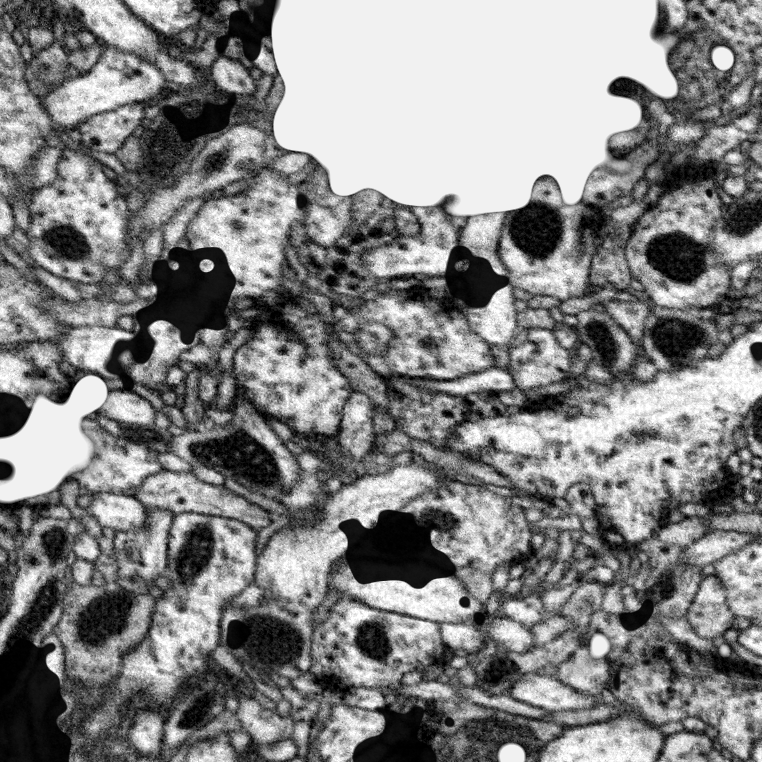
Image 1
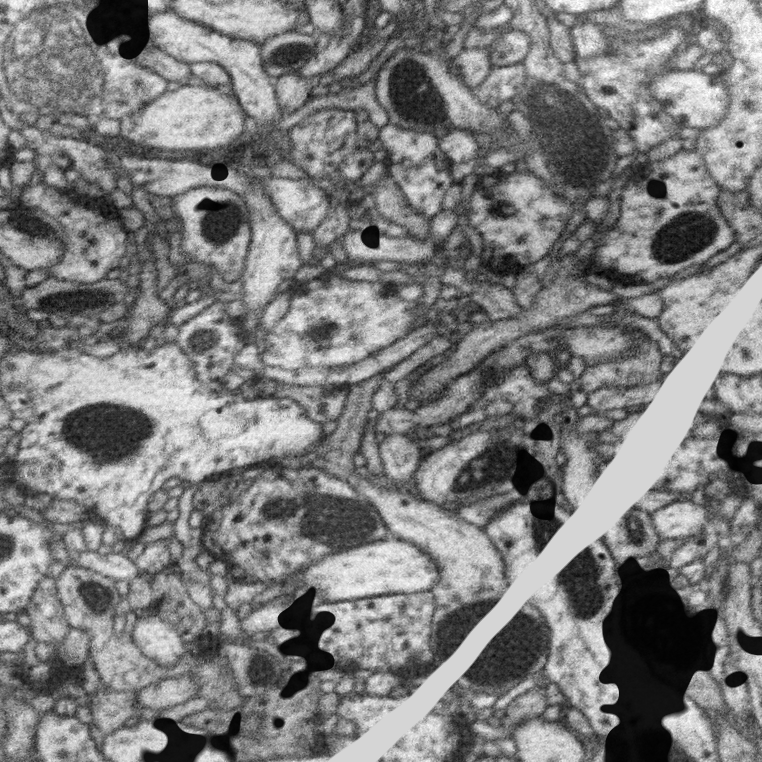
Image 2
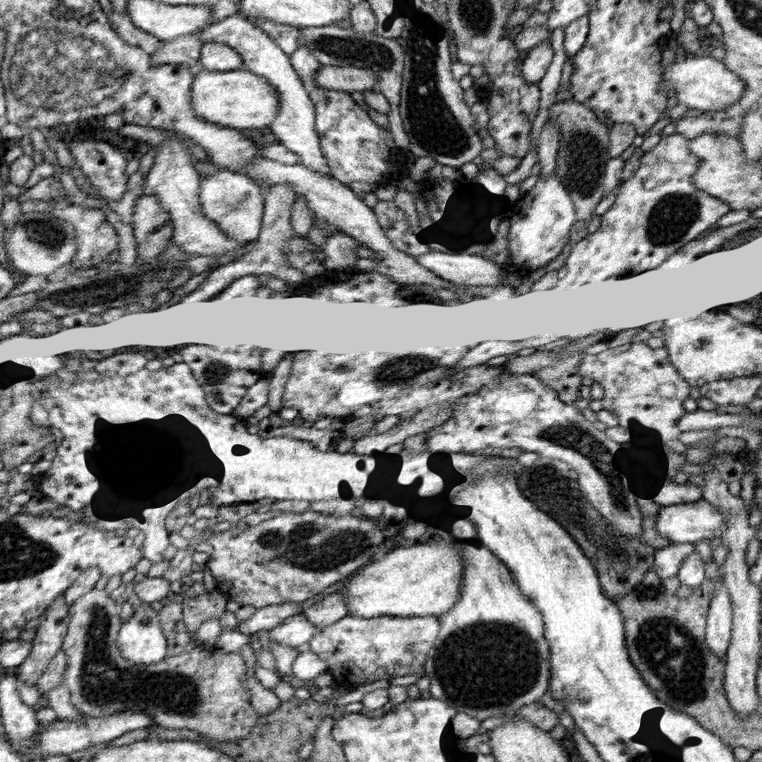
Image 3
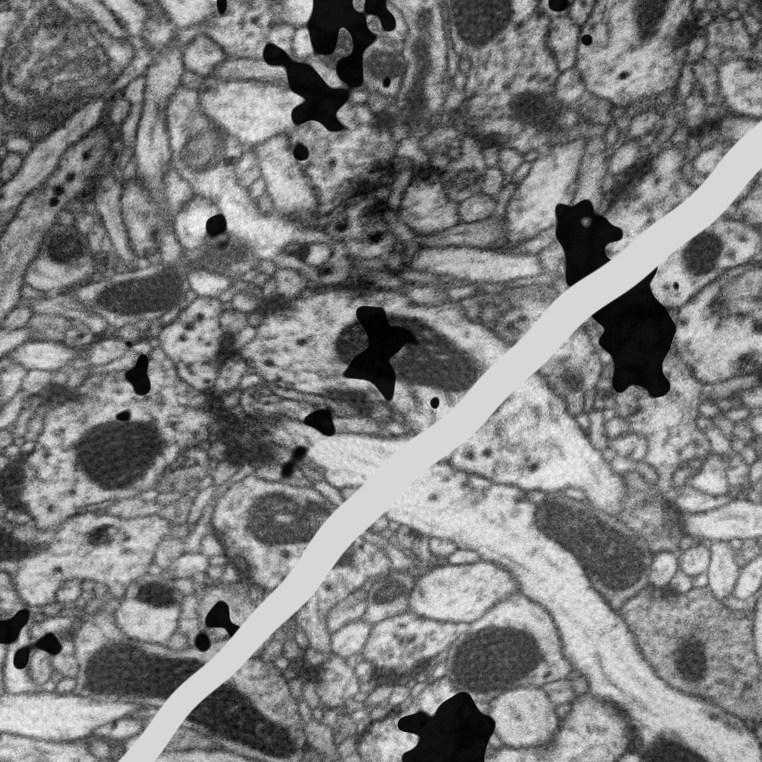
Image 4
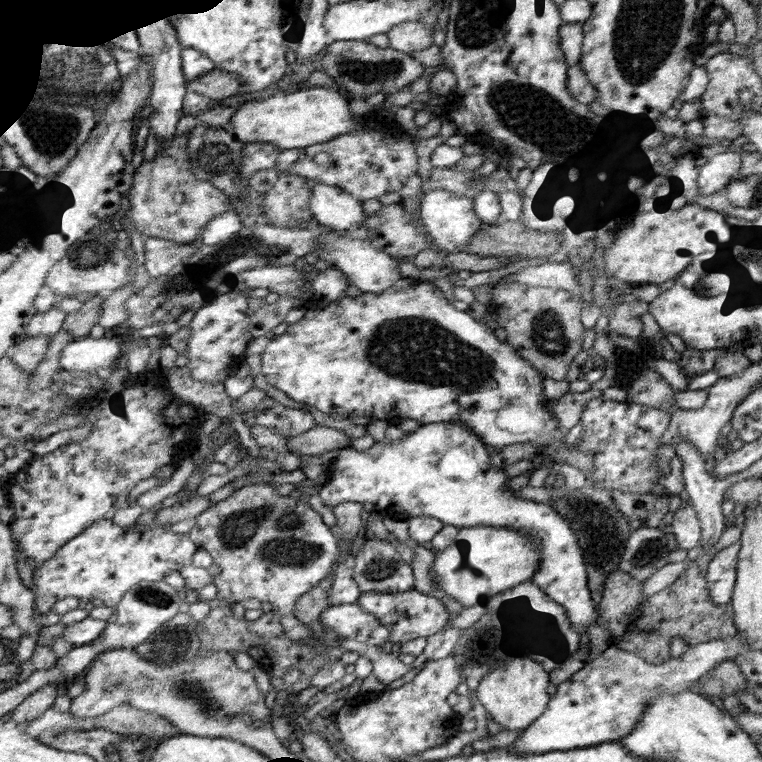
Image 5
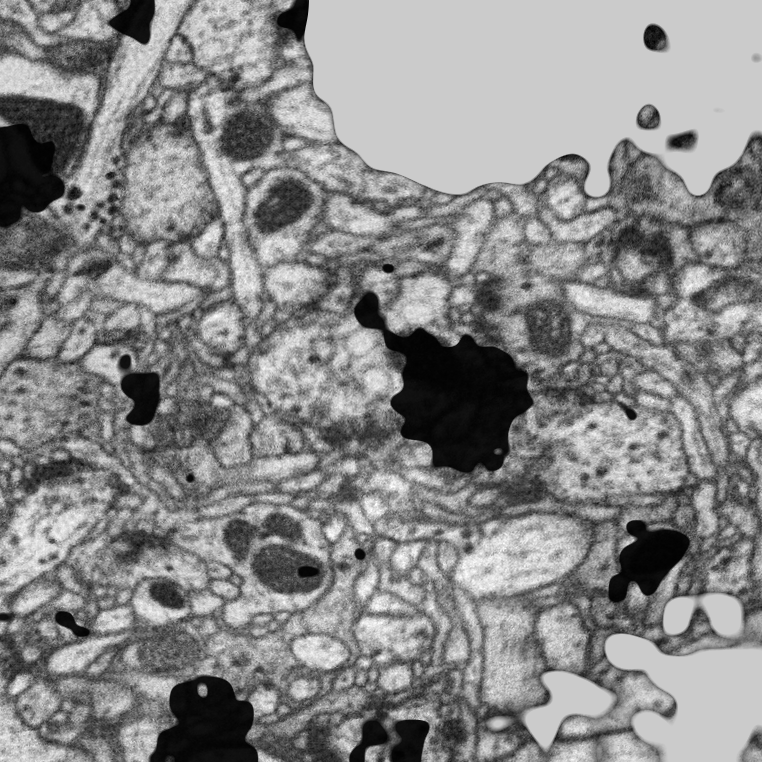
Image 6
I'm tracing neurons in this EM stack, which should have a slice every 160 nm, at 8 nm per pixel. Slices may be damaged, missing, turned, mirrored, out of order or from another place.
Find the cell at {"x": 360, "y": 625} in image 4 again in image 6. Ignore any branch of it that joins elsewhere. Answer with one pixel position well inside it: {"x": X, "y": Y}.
{"x": 388, "y": 640}

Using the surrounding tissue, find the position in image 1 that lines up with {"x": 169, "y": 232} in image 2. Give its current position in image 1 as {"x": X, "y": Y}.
{"x": 584, "y": 239}

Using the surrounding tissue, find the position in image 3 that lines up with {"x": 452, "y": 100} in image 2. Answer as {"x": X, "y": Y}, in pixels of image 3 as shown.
{"x": 476, "y": 135}

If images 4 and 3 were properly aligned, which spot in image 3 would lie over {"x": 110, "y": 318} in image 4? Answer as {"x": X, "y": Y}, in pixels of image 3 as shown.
{"x": 120, "y": 307}

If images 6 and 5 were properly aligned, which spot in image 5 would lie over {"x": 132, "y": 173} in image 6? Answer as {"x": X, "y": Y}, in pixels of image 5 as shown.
{"x": 137, "y": 170}

